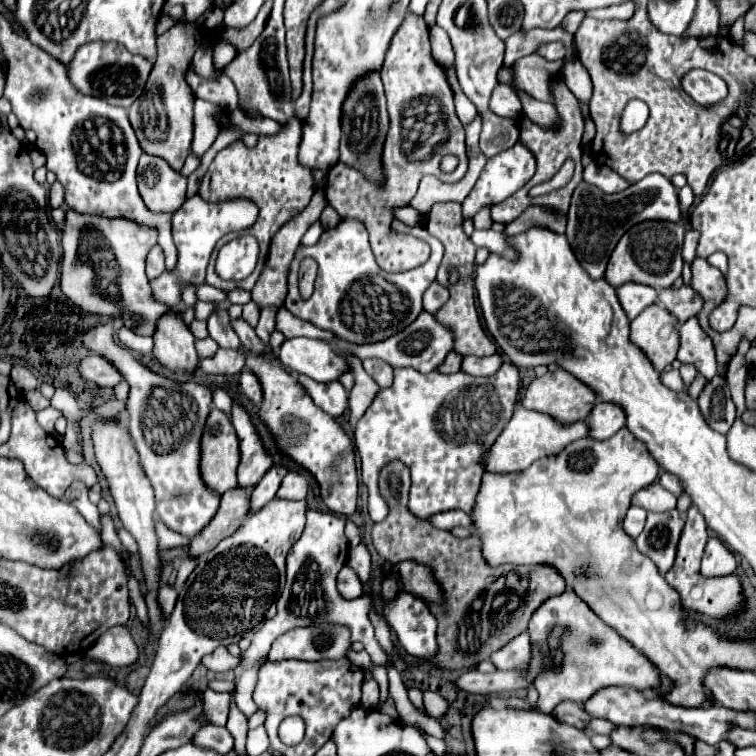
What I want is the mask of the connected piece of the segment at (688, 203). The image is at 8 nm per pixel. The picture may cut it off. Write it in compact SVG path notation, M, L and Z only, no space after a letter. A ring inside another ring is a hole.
M688 185L680 189L680 193L678 193L678 201L680 201L680 213L686 215L688 209L692 207L692 203L694 203L694 193L692 193L692 189L690 189Z

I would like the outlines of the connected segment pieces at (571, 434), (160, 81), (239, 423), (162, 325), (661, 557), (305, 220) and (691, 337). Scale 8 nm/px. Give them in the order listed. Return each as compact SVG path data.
M516 407L516 413L508 421L500 437L482 457L482 467L488 473L518 473L530 467L532 461L542 459L544 455L556 455L564 449L564 445L582 437L588 437L588 427L584 421L572 423L572 427L560 427L560 423L556 423L554 419L548 419L548 415L540 415L538 411Z
M178 21L172 29L158 37L158 59L148 77L146 89L136 103L130 107L130 123L136 131L140 147L148 155L156 155L164 159L174 171L180 171L192 143L194 121L192 121L192 107L194 95L190 85L184 81L186 71L190 69L190 59L200 45L200 35L194 23Z
M238 403L232 405L232 425L240 441L240 465L238 465L238 485L242 489L254 487L264 473L272 467L272 457L262 449L260 437L250 423L246 409Z
M174 309L172 315L164 315L158 323L154 335L154 357L170 371L194 373L200 363L194 341L194 335L180 319L180 311Z
M676 509L668 513L648 513L646 527L636 539L638 551L652 559L662 575L674 565L682 527L684 519Z
M314 195L312 201L310 201L310 205L308 205L302 213L298 213L292 221L288 221L286 225L282 225L280 231L272 237L270 251L268 251L268 259L266 259L264 269L262 269L258 281L256 281L254 289L252 289L252 301L254 301L260 309L262 309L262 307L268 307L268 305L276 305L276 307L284 305L284 299L286 299L288 263L292 262L292 255L296 253L296 247L300 245L300 239L302 239L302 235L306 233L306 229L320 217L320 213L322 213L322 209L324 209L324 203L326 203L324 195Z
M692 317L678 329L680 335L680 349L678 349L678 361L680 363L692 363L704 377L706 383L712 381L716 375L716 357L712 351L712 341L708 335L704 335L702 327L698 325L698 319Z

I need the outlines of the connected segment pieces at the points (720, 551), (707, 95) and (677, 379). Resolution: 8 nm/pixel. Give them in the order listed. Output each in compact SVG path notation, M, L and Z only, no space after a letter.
M710 537L704 557L702 557L702 575L704 577L724 577L724 575L732 575L736 567L738 563L732 551L728 551L728 547L720 543L720 539Z
M704 69L686 73L686 77L682 79L682 87L692 99L696 99L702 105L718 103L728 95L728 85L724 85L724 81L718 75Z
M672 369L668 373L666 371L660 373L660 381L662 381L662 385L666 385L672 391L682 391L684 389L684 383L682 383L682 377L680 377L678 369Z

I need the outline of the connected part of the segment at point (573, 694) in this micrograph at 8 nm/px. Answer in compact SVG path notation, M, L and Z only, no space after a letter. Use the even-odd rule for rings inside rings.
M564 591L562 595L544 601L536 613L530 619L530 641L532 645L538 645L542 655L544 655L544 673L540 673L534 679L534 687L538 689L538 701L534 709L540 713L552 713L552 709L562 703L562 701L574 701L582 705L588 701L596 691L602 687L610 685L624 685L624 687L634 687L638 691L658 691L662 677L656 671L656 667L640 655L626 639L622 639L612 627L602 623L596 613L580 601L580 597L572 591ZM554 625L564 627L564 635L560 641L560 649L564 655L560 671L554 671L554 663L550 659L550 649L548 649L548 635Z

